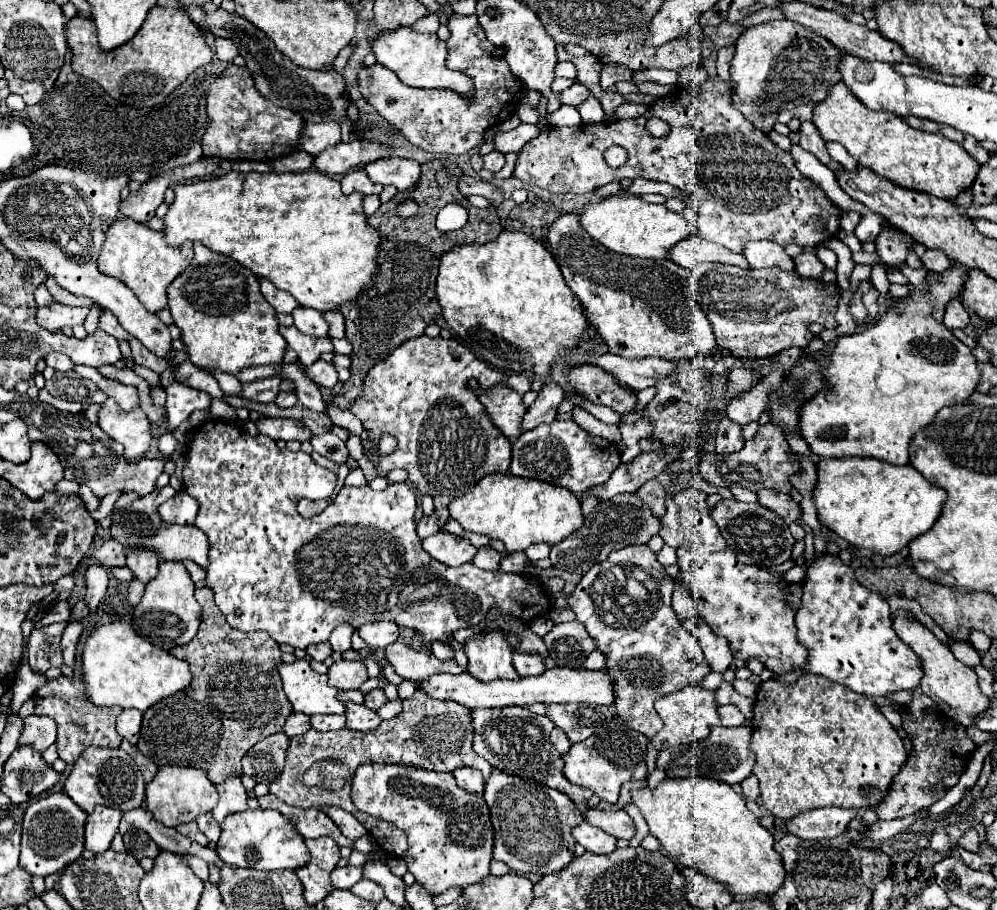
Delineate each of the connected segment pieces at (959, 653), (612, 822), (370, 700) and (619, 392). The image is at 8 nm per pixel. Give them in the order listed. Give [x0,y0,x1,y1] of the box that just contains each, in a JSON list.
[[949,639,981,667],[585,809,635,839],[365,689,387,711],[569,365,637,415]]

